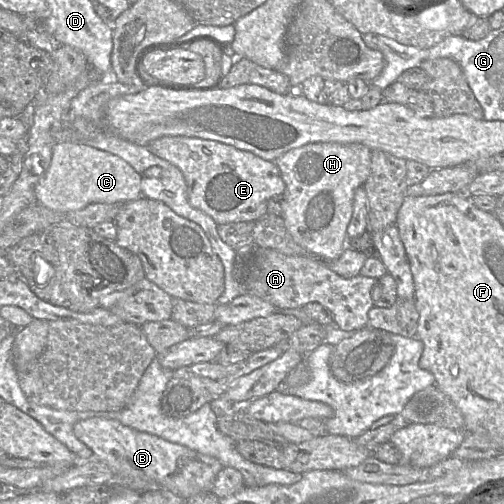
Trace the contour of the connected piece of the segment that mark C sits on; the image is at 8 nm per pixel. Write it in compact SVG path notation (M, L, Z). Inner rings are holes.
M58 142L50 166L35 187L37 202L61 212L77 211L91 203L123 204L141 197L141 177L120 157L81 142Z

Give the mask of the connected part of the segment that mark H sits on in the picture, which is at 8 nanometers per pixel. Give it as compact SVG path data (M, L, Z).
M310 143L289 150L274 161L286 185L282 215L285 227L293 240L309 255L331 262L347 248L347 227L353 213L355 191L364 185L370 175L371 154L372 150L361 143Z

